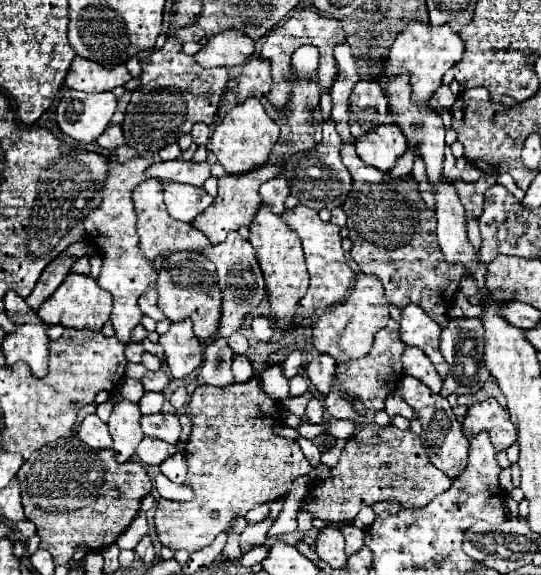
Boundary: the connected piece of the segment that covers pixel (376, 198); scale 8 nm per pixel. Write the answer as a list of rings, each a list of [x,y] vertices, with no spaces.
[[[348,45],[336,47],[336,61],[340,75],[330,91],[332,121],[342,137],[342,161],[352,175],[352,189],[342,203],[342,209],[348,217],[348,237],[354,243],[352,261],[362,273],[376,275],[382,281],[390,305],[404,309],[406,305],[416,303],[444,329],[448,321],[448,309],[454,303],[454,295],[460,287],[460,279],[466,275],[466,269],[462,269],[462,265],[446,265],[446,259],[436,243],[434,211],[422,201],[414,177],[406,175],[394,179],[388,173],[370,169],[358,161],[358,155],[354,153],[354,137],[348,127],[348,97],[360,77],[356,73],[356,59],[352,57]]]

